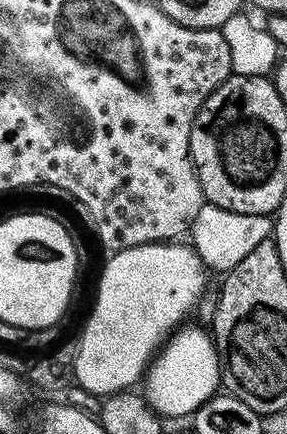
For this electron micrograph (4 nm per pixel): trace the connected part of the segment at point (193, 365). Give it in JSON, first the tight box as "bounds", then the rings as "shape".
{"bounds":[149,328,220,418],"shape":[[[190,328],[180,332],[176,341],[168,345],[162,357],[154,364],[154,396],[149,397],[150,405],[163,418],[193,414],[207,399],[220,388],[220,369],[218,352],[214,348],[211,333],[197,332]]]}

